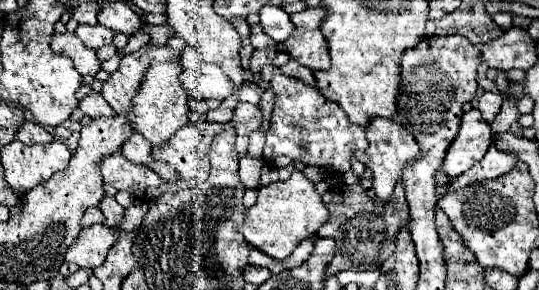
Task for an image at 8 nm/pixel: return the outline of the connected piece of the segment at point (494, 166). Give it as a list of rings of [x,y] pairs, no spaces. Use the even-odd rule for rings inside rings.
[[[489,148],[489,152],[485,154],[485,158],[469,168],[469,172],[463,172],[461,176],[453,178],[447,186],[447,194],[449,192],[457,192],[477,180],[487,180],[487,178],[497,178],[505,172],[509,172],[509,168],[513,168],[513,164],[517,162],[517,156],[505,156],[505,152],[497,152],[497,148]]]

